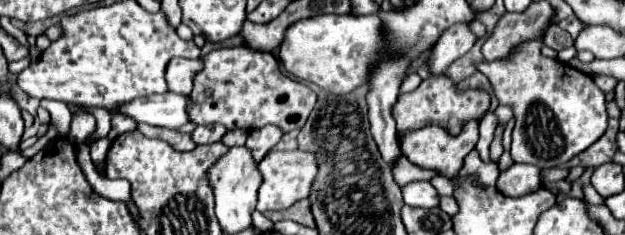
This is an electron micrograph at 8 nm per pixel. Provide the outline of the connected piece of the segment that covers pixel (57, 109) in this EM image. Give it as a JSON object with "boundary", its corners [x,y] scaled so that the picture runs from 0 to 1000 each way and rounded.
{"boundary":[[[66,430],[66,455],[72,455],[82,481],[82,523],[91,540],[94,574],[107,574],[110,523],[114,523],[114,481],[110,481],[107,447],[101,447],[94,430]]]}

